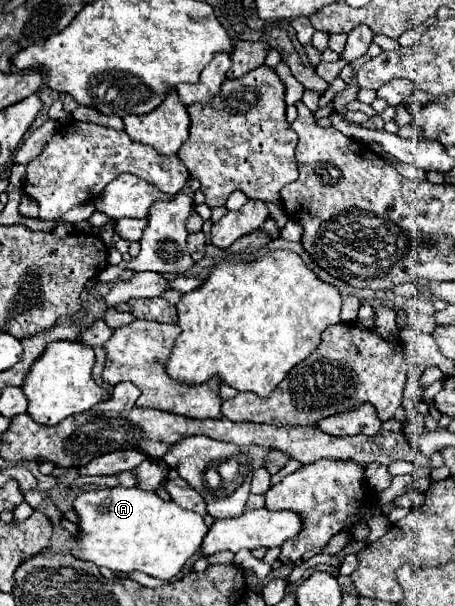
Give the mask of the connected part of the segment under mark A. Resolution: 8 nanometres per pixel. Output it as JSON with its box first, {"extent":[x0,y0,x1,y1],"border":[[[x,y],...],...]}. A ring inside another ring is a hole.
{"extent":[69,488,207,580],"border":[[[101,488],[79,492],[73,500],[79,518],[79,532],[69,542],[71,556],[107,566],[115,572],[145,572],[153,578],[171,580],[199,552],[207,526],[197,512],[185,510],[175,502],[161,500],[155,492],[139,488]]]}

